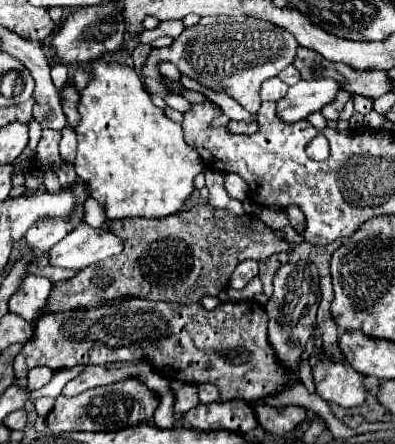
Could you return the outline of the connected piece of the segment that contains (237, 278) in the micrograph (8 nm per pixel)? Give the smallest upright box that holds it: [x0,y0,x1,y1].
[231,263,257,290]

